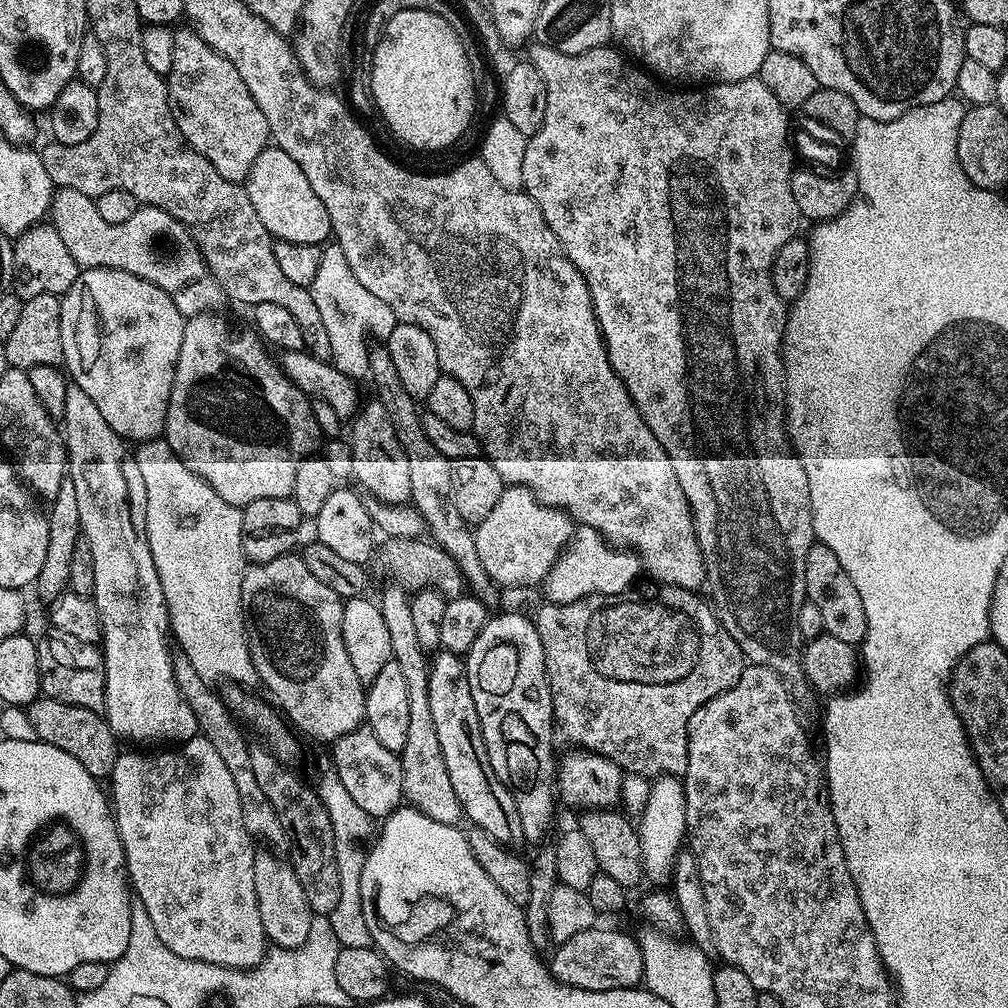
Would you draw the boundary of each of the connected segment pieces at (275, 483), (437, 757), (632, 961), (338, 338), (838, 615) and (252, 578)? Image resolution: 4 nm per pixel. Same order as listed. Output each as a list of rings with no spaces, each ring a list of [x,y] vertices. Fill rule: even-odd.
[[[203,312],[185,319],[182,350],[178,350],[174,386],[170,390],[162,433],[188,469],[206,481],[218,498],[226,498],[226,502],[237,506],[258,502],[258,498],[291,497],[298,462],[313,455],[317,451],[316,443],[322,440],[312,413],[312,400],[284,377],[273,357],[271,360],[264,356],[261,341],[248,332],[235,328],[216,312]]]
[[[399,584],[387,585],[378,603],[382,610],[382,619],[386,622],[390,634],[390,650],[392,660],[398,662],[402,669],[402,679],[406,681],[406,710],[410,718],[406,722],[406,746],[398,753],[402,762],[402,790],[404,800],[411,807],[418,809],[426,818],[434,818],[434,822],[446,822],[459,825],[464,811],[458,802],[458,794],[454,794],[454,786],[450,783],[450,773],[446,770],[446,758],[442,758],[442,746],[438,742],[438,730],[434,730],[434,717],[430,711],[430,674],[429,655],[416,637],[414,621],[410,615],[410,596]]]
[[[593,926],[574,934],[565,944],[556,944],[550,971],[558,982],[582,990],[622,990],[637,987],[643,981],[643,958],[639,939],[616,928]]]
[[[334,242],[322,247],[318,278],[314,278],[310,291],[322,314],[326,335],[330,338],[330,362],[351,380],[363,381],[362,378],[368,376],[368,335],[373,332],[380,338],[386,338],[392,333],[398,322],[394,310],[390,310],[390,306],[382,302],[382,298],[370,294],[370,290],[366,290],[366,286],[362,286],[362,282],[354,278],[354,270],[350,270],[350,262],[346,262],[342,246]]]
[[[814,542],[810,546],[810,554],[806,554],[806,590],[805,597],[818,610],[822,610],[822,626],[827,635],[838,638],[853,646],[864,642],[864,635],[868,629],[866,622],[866,609],[862,606],[862,598],[850,574],[846,574],[842,562],[838,562],[838,554],[830,550],[830,546]]]
[[[303,555],[279,556],[270,562],[249,563],[245,567],[242,578],[244,633],[259,683],[268,687],[267,695],[286,717],[287,723],[295,726],[301,733],[304,731],[312,740],[337,740],[342,734],[361,727],[366,720],[366,685],[358,678],[358,673],[350,662],[350,654],[346,654],[346,642],[342,642],[343,609],[344,600],[334,594],[330,586],[318,582],[318,578],[310,574]]]

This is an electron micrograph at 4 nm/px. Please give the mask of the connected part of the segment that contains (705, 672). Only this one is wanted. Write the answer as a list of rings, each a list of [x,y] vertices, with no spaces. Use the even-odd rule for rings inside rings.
[[[677,588],[671,594],[673,595],[672,604],[643,604],[640,600],[599,595],[584,597],[580,601],[565,604],[544,602],[537,610],[536,616],[534,615],[538,638],[542,638],[546,674],[552,695],[552,714],[559,735],[561,732],[577,749],[596,752],[599,756],[613,760],[615,764],[620,765],[621,769],[629,773],[630,771],[637,772],[640,776],[648,776],[647,778],[683,777],[688,761],[688,723],[694,710],[710,702],[710,698],[730,690],[730,686],[738,682],[738,678],[744,673],[746,667],[744,652],[738,646],[738,642],[734,642],[731,634],[720,625],[720,617],[715,607],[707,599],[704,601],[699,591],[691,588]]]

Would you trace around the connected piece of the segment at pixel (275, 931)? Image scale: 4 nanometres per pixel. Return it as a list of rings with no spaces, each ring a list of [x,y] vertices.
[[[257,851],[254,860],[254,888],[258,897],[258,912],[261,915],[264,934],[275,947],[294,949],[304,945],[306,938],[309,937],[310,922],[314,913],[291,865],[274,856],[273,851],[265,851]]]

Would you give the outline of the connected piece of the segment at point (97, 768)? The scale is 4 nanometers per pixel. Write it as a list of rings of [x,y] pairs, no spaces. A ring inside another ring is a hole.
[[[41,695],[39,700],[27,705],[26,711],[31,725],[34,726],[35,739],[50,746],[58,746],[58,750],[66,750],[70,758],[75,758],[82,762],[82,766],[86,766],[91,776],[111,777],[114,762],[120,756],[122,748],[100,712],[86,710],[82,706],[70,706],[46,695]]]

